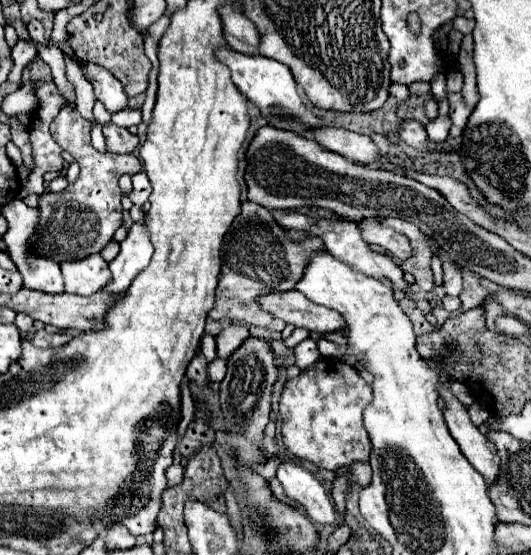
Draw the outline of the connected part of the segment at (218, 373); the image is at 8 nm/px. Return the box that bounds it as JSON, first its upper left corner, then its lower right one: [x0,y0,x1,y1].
[208,358,226,382]

